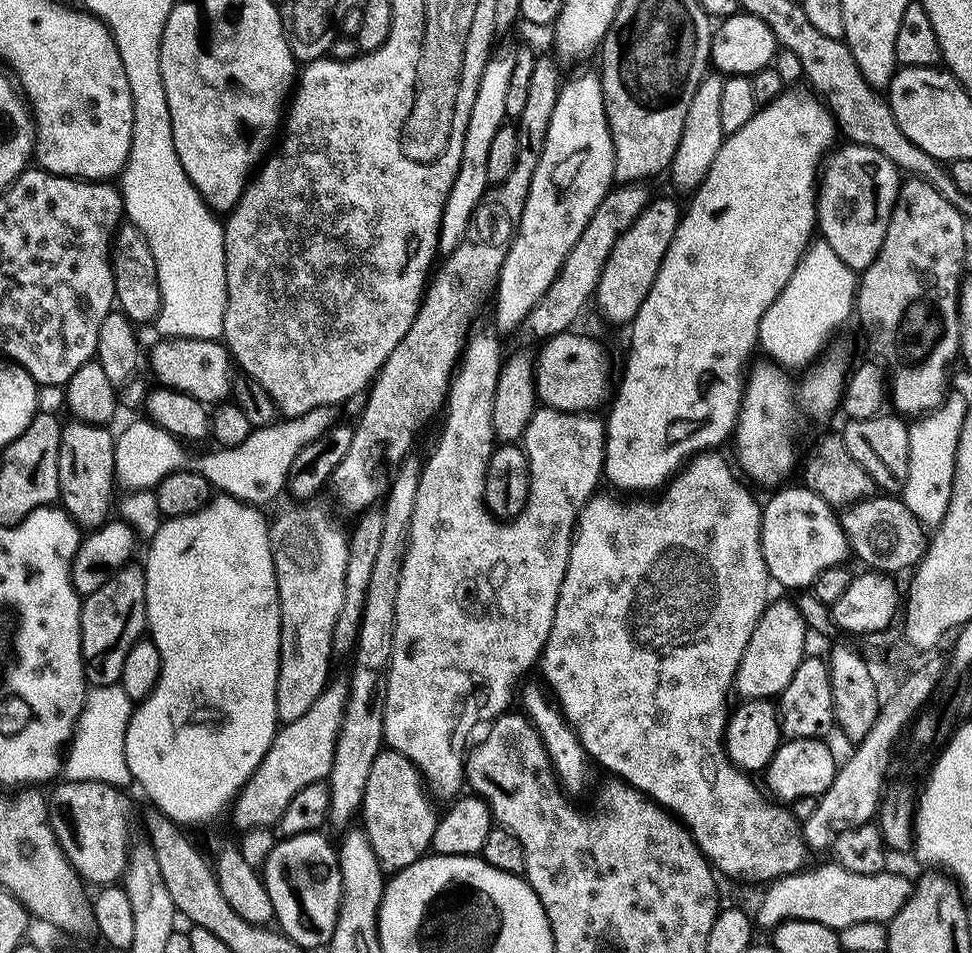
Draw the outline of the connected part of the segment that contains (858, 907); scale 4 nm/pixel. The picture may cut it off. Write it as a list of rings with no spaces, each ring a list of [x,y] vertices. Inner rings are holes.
[[[835,862],[820,864],[817,868],[805,867],[799,872],[781,876],[767,885],[760,909],[754,920],[765,930],[771,930],[784,920],[809,920],[822,922],[837,930],[854,926],[854,922],[878,922],[887,925],[889,920],[906,906],[912,896],[913,881],[900,872],[885,870],[878,874],[854,874]]]

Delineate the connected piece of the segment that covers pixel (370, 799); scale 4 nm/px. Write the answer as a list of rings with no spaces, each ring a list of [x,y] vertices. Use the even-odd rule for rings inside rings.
[[[389,747],[377,754],[366,779],[364,799],[358,812],[361,817],[364,815],[363,832],[368,836],[385,873],[401,872],[406,866],[424,859],[431,849],[438,819],[438,811],[431,798],[423,776],[410,758]]]

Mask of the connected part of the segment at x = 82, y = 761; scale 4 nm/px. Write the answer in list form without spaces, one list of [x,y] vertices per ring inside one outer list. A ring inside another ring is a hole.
[[[116,686],[111,689],[112,695],[112,720],[104,720],[98,709],[92,706],[85,707],[72,733],[72,739],[66,749],[62,776],[64,780],[97,780],[113,784],[114,787],[124,790],[127,784],[133,783],[130,766],[126,762],[126,730],[134,711],[134,701]]]

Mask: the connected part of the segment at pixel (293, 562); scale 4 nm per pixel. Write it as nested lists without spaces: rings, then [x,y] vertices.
[[[292,502],[271,521],[268,537],[272,543],[272,557],[276,567],[276,585],[280,599],[280,661],[276,683],[276,718],[287,722],[302,718],[310,706],[314,706],[330,683],[328,671],[332,668],[334,653],[334,622],[338,622],[338,610],[342,610],[342,594],[346,582],[346,558],[348,557],[348,532],[328,513],[324,504],[316,502]]]

